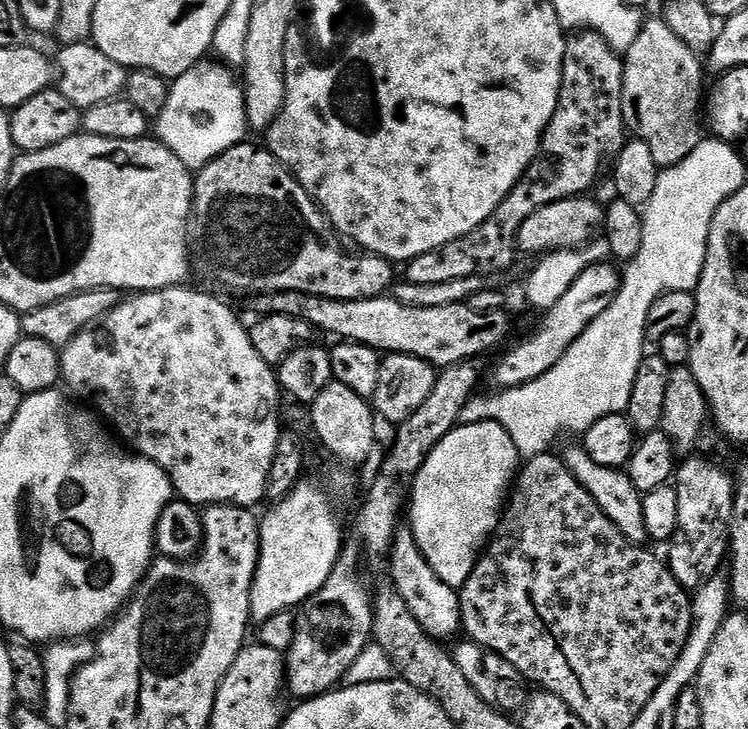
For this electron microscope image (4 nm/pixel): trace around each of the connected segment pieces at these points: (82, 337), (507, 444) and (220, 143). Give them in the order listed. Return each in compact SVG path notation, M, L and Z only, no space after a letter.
M188 287L159 288L153 292L138 292L121 299L116 308L107 312L95 326L83 328L69 344L64 345L60 352L60 380L77 401L91 405L111 425L115 435L125 445L131 446L150 462L162 466L162 470L172 479L172 487L179 499L193 506L236 504L240 508L251 509L256 506L252 504L265 499L270 466L274 462L274 450L278 446L282 431L278 420L278 398L280 399L282 394L280 381L276 378L273 365L267 364L262 354L254 350L254 342L250 342L248 328L236 317L235 310L208 292L199 292L196 288Z
M480 420L476 424L461 423L459 426L453 428L451 432L446 433L445 436L428 451L427 458L422 462L422 466L418 469L415 476L412 477L410 481L410 499L406 504L406 520L407 516L409 520L407 520L407 523L411 527L412 537L416 539L418 550L424 555L426 562L434 570L434 574L438 574L438 578L442 578L442 582L446 582L450 587L459 590L466 582L466 578L470 578L472 568L476 565L476 561L481 555L482 546L487 545L490 539L490 533L495 529L498 523L498 513L501 511L502 505L509 495L510 485L517 475L518 465L521 463L521 460L520 451L514 446L510 434L506 434L506 430L502 425L493 420Z
M223 63L195 64L186 74L171 81L162 110L154 116L154 136L166 145L189 170L199 170L235 144L246 132L244 93L239 83L232 84L231 67Z

